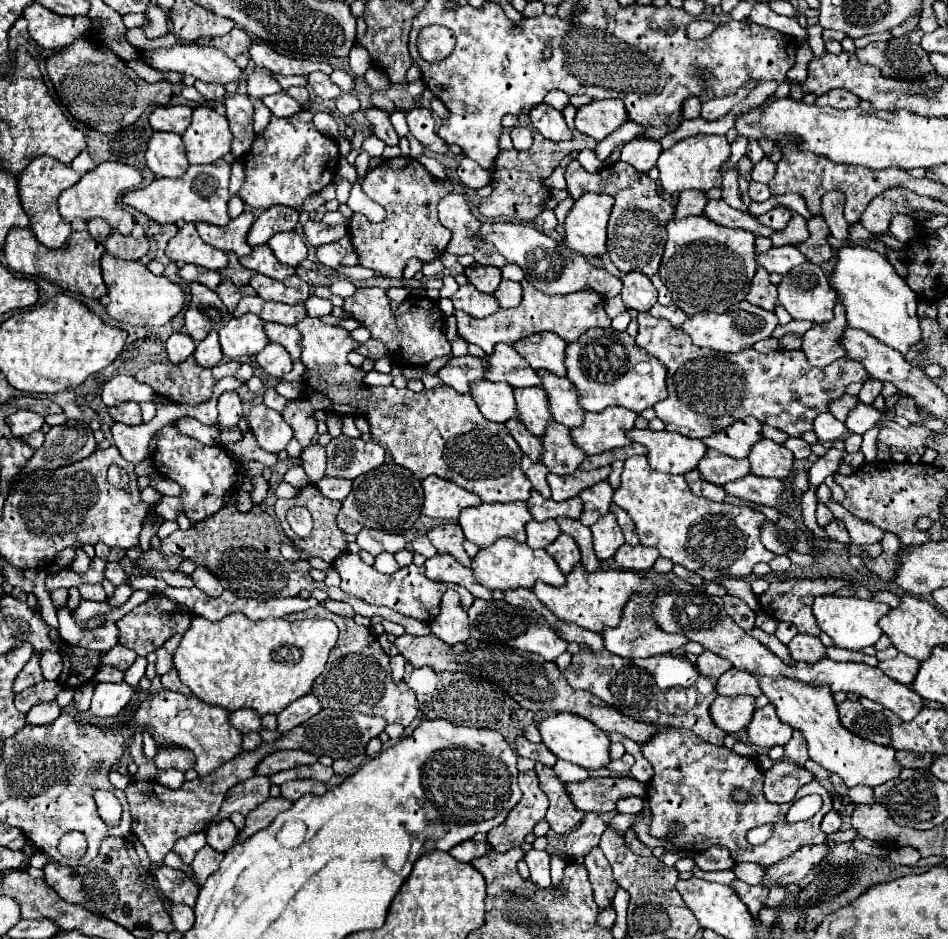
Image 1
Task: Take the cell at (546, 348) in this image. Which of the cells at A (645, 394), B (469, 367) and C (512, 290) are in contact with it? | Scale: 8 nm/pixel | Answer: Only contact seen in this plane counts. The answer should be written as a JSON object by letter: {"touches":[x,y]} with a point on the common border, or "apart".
{"A":{"touches":[564,360]},"B":"apart","C":"apart"}

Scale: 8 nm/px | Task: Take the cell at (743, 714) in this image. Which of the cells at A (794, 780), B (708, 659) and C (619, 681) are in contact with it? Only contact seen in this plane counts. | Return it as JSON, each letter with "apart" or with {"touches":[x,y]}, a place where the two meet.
{"A":"apart","B":"apart","C":{"touches":[712,718]}}

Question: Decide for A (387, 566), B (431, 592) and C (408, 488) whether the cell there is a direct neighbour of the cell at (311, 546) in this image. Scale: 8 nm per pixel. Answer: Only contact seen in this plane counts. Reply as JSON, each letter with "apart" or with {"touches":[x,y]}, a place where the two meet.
{"A":"apart","B":{"touches":[339,555]},"C":{"touches":[335,520]}}

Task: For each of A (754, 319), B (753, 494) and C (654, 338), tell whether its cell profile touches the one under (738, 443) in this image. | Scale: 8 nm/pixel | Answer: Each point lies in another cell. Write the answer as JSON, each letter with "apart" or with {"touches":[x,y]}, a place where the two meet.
{"A":"apart","B":"apart","C":{"touches":[733,422]}}

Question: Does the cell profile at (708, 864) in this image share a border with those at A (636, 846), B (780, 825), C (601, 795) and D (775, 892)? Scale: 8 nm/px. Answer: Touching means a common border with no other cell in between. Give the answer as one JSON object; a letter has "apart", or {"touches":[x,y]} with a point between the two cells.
{"A":"apart","B":{"touches":[722,846]},"C":"apart","D":"apart"}

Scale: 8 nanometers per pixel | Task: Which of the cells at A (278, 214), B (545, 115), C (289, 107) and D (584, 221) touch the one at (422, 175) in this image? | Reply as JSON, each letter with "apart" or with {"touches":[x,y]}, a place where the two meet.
{"A":"apart","B":"apart","C":"apart","D":"apart"}

